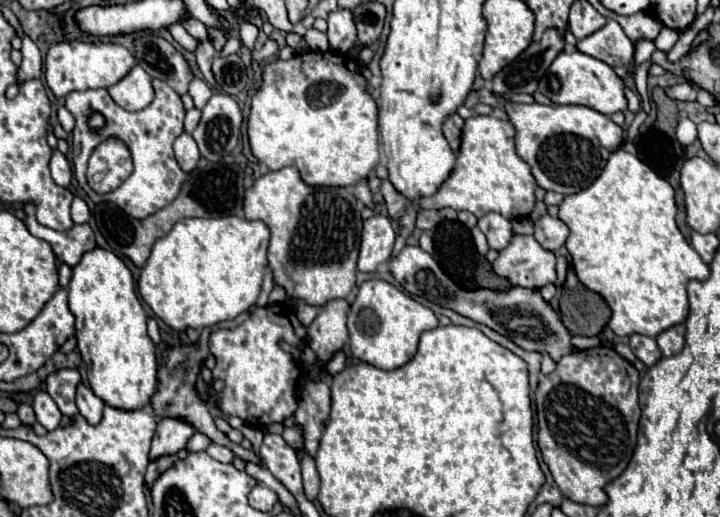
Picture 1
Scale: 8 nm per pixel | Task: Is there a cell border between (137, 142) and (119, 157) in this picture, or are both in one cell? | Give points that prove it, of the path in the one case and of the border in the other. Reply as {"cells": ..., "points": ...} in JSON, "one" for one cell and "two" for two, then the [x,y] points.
{"cells":"two","points":[[88,182],[88,164],[93,151],[102,142],[110,138],[120,139],[130,151],[133,170],[128,179],[120,184],[119,188],[106,195]]}

